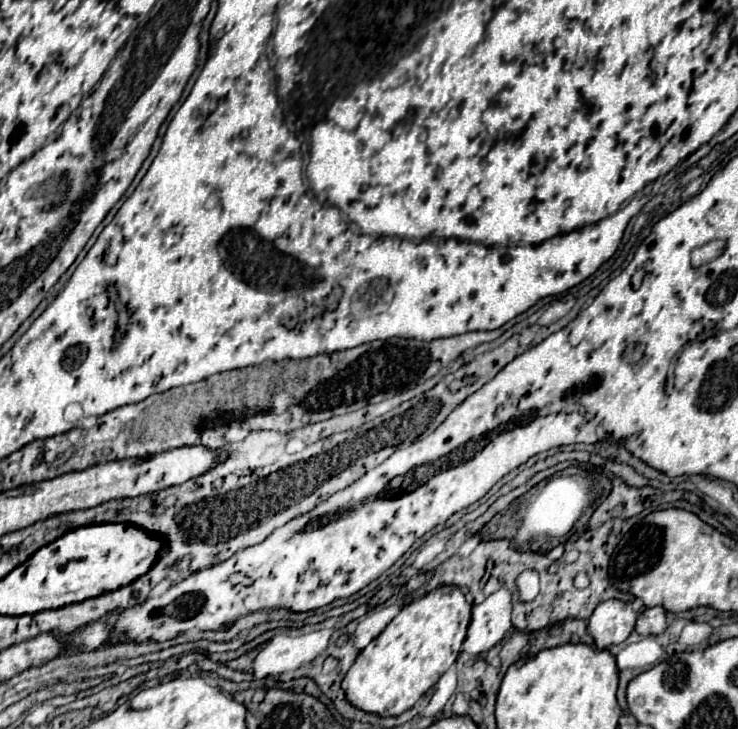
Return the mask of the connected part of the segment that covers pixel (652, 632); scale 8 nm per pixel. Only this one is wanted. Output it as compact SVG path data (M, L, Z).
M663 606L643 608L635 624L635 632L641 636L657 636L665 628L667 628L667 616L665 616Z

